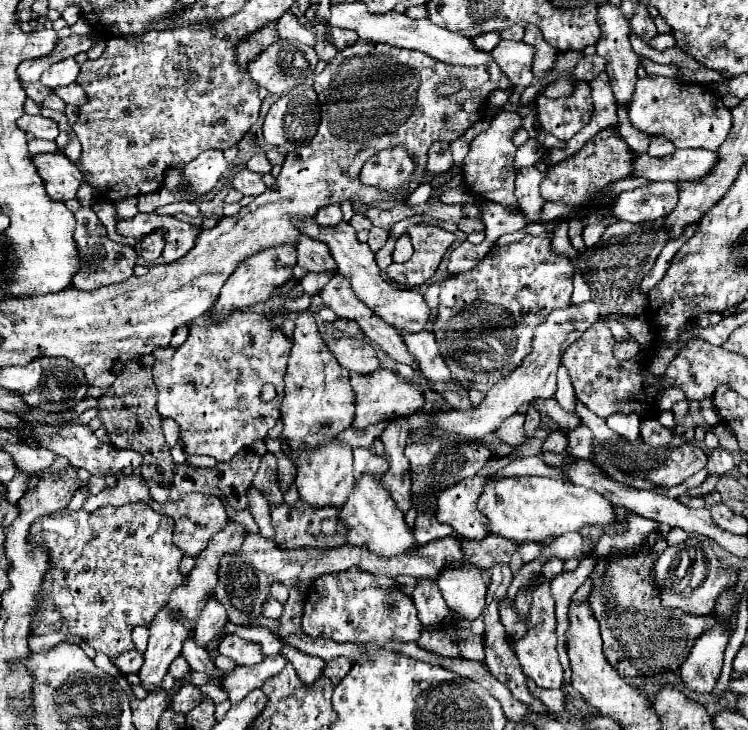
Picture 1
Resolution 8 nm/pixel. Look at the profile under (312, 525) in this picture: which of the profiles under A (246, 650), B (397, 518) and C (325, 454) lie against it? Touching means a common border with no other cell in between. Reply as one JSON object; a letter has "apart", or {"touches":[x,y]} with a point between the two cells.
{"A":"apart","B":{"touches":[343,527]},"C":{"touches":[318,507]}}

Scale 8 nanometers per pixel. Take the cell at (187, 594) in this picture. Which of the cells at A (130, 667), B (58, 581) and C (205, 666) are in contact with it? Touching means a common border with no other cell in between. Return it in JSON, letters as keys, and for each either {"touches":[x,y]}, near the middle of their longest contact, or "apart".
{"A":{"touches":[142,663]},"B":{"touches":[167,601]},"C":{"touches":[183,644]}}

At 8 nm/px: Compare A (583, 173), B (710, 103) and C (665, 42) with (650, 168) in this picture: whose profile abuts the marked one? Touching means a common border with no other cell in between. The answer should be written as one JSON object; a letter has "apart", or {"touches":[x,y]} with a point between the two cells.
{"A":{"touches":[632,163]},"B":{"touches":[697,148]},"C":"apart"}

